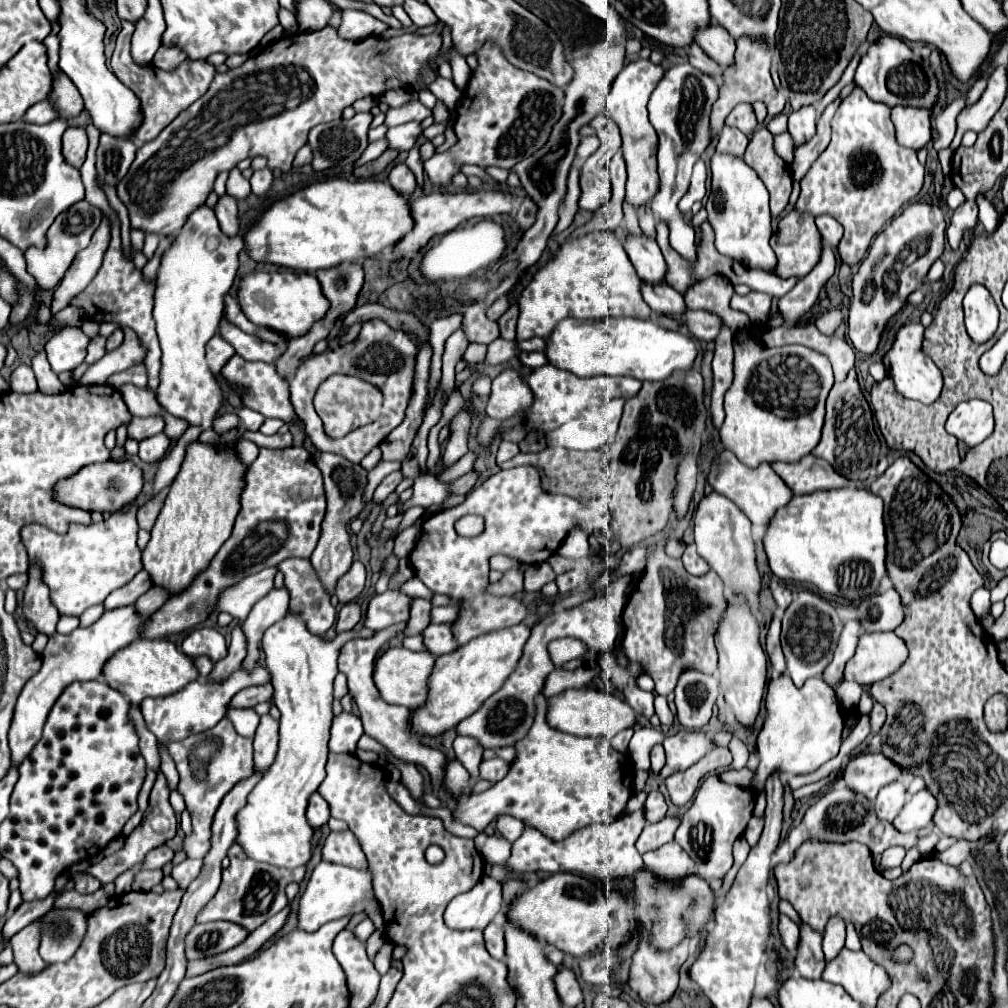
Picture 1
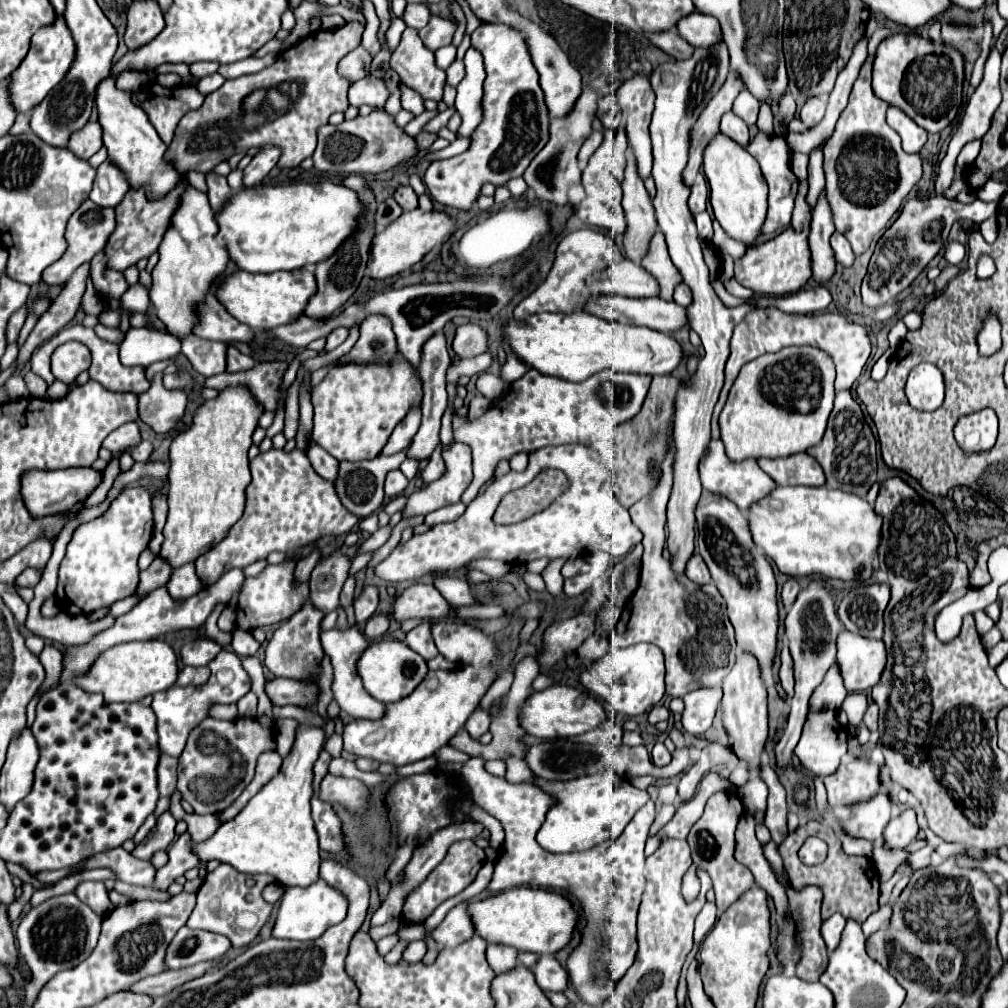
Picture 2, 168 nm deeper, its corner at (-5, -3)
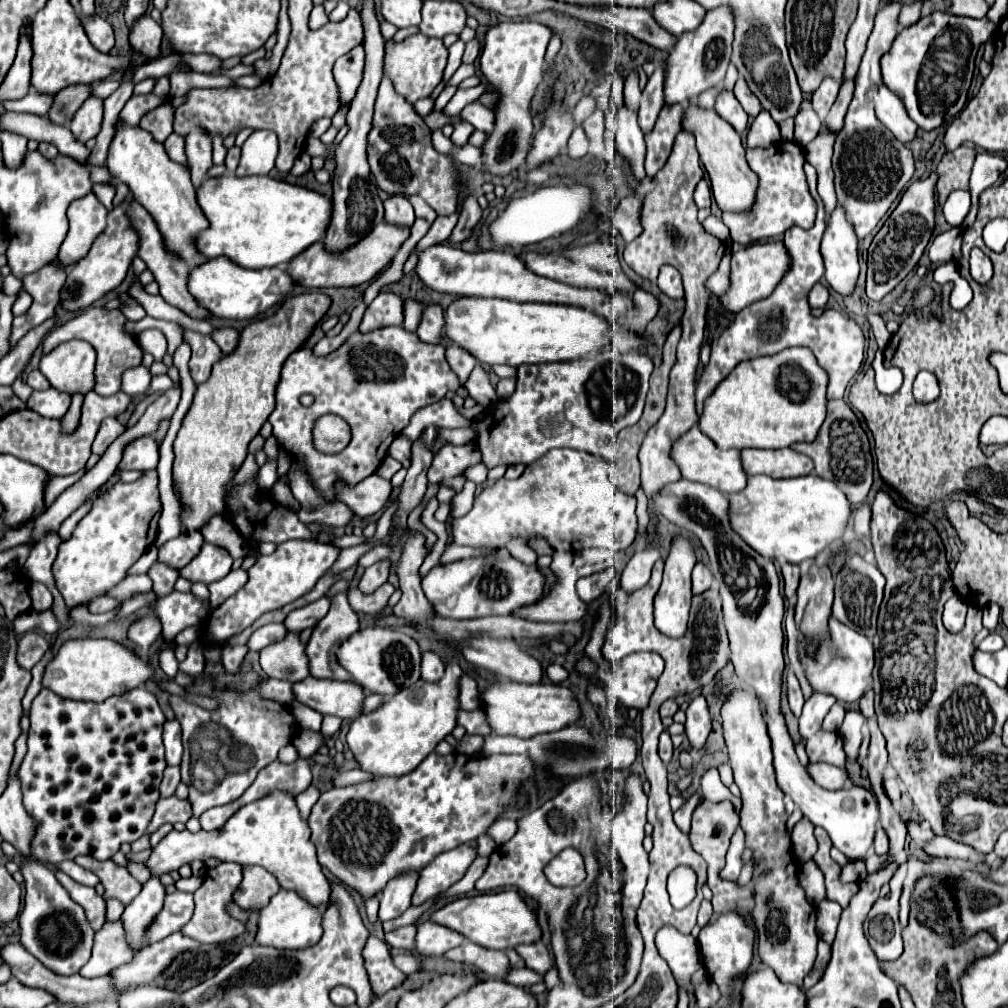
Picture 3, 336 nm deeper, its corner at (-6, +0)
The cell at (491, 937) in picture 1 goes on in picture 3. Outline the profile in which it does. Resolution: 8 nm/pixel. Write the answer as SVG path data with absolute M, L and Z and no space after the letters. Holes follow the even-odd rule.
M509 966L509 970L507 970L507 974L503 976L503 980L505 980L505 982L511 982L511 984L515 984L515 986L533 986L533 984L541 982L543 978L541 978L537 972L529 970L529 968Z

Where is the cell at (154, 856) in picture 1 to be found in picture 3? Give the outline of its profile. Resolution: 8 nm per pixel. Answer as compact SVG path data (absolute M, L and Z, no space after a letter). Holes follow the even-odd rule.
M77 856L75 862L99 876L105 886L105 898L117 898L123 904L129 904L141 892L141 882L137 882L125 866L119 866L113 860L99 862L93 860L93 856Z

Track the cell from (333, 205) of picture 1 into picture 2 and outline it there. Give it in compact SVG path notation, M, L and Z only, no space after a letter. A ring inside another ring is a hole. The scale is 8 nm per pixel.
M338 183L258 185L232 193L216 213L216 223L232 263L248 273L274 273L328 259L356 229L360 209L356 191Z

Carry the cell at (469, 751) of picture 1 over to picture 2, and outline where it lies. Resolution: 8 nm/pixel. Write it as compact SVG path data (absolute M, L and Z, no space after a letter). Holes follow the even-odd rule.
M478 705L466 721L466 731L472 735L472 739L478 739L482 733L488 731L488 725L490 725L490 713Z

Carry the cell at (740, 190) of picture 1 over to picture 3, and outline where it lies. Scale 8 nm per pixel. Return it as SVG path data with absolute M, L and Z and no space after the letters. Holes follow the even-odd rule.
M689 104L685 110L683 128L693 132L697 138L697 152L711 178L713 196L721 212L749 212L749 208L753 208L753 200L757 198L757 174L749 168L745 160L741 136L733 130L729 122L719 118L715 110L701 110L695 104Z

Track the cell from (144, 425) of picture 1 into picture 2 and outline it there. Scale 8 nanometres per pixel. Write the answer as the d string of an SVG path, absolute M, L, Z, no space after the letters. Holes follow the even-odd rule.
M132 421L132 423L126 423L118 429L114 429L102 443L102 447L106 447L108 451L122 451L124 447L134 447L136 443L140 443L142 437L140 437L140 431L138 431L138 425Z

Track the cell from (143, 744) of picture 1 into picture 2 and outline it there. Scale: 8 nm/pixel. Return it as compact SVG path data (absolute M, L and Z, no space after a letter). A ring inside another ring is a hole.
M162 753L160 767L158 767L160 797L172 797L172 793L176 791L176 767L178 767L178 761Z

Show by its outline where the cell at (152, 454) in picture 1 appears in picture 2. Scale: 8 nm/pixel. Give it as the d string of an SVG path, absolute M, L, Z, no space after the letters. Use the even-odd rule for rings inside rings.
M142 441L140 445L136 445L136 447L130 451L130 455L132 455L132 459L134 459L136 463L148 461L148 459L150 459L150 453L152 453L152 443L150 443L150 441Z

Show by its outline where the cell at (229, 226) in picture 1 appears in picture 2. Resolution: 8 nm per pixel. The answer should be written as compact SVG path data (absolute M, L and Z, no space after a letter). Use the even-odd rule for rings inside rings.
M214 171L206 173L206 185L208 185L208 201L210 201L210 207L214 211L218 211L224 205L224 201L228 199L228 195L232 193L232 189L228 187L226 177L220 177Z

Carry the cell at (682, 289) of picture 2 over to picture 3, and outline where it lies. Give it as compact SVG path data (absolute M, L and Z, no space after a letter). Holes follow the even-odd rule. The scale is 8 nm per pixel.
M663 266L661 268L661 274L657 278L657 286L663 294L667 294L669 298L675 298L675 300L681 300L685 294L683 294L683 284L681 284L681 276L679 272L673 268L673 266Z

